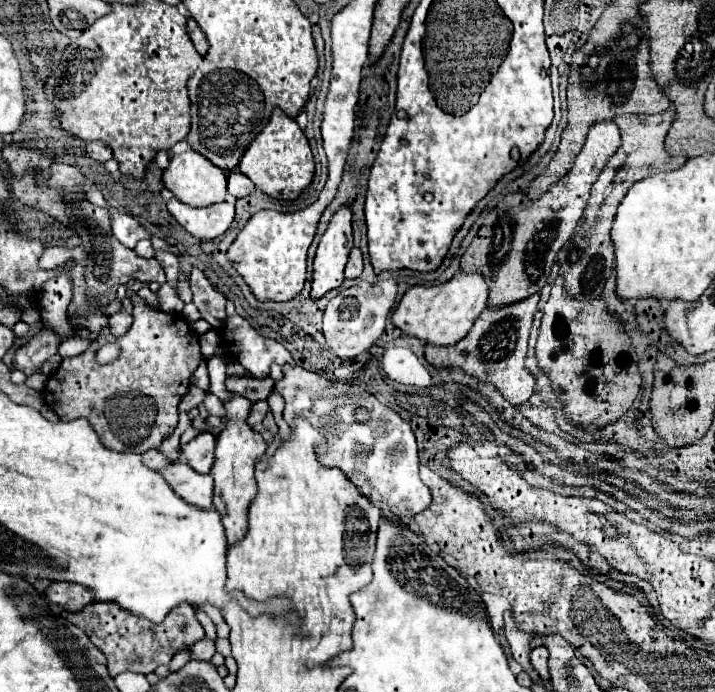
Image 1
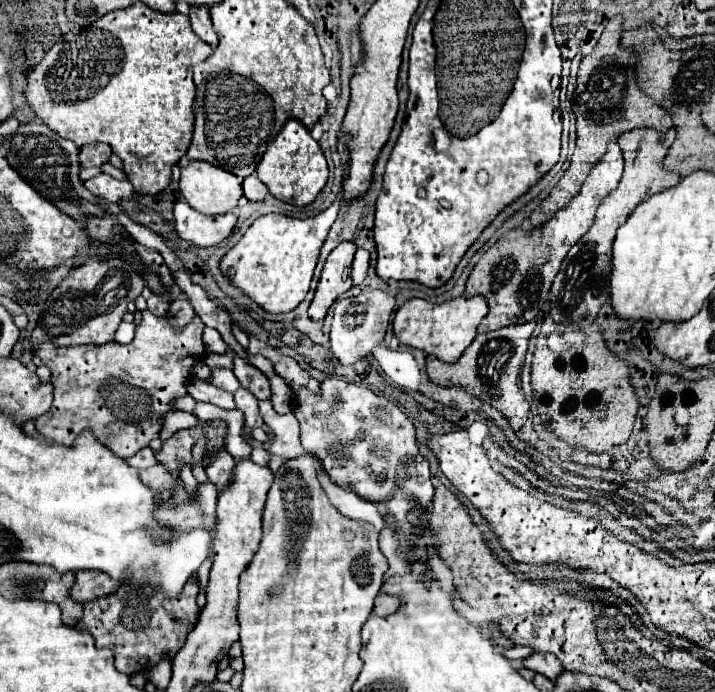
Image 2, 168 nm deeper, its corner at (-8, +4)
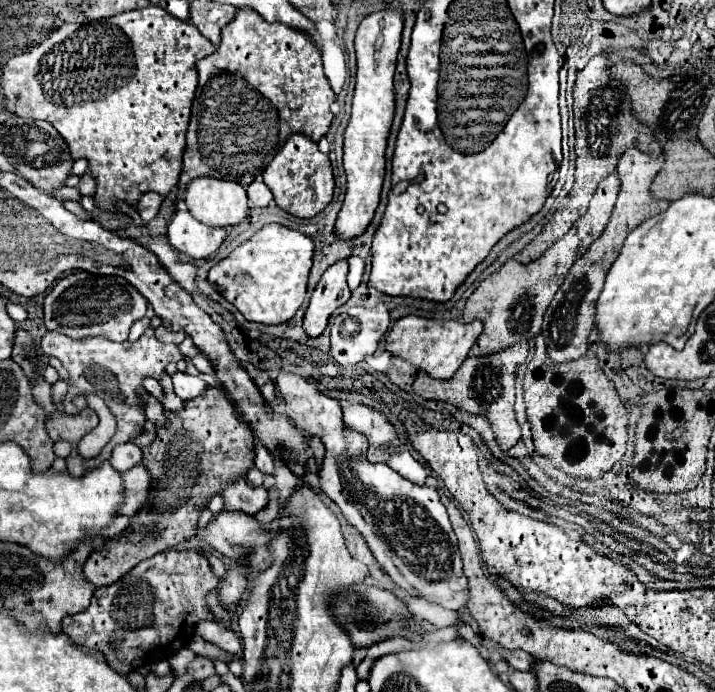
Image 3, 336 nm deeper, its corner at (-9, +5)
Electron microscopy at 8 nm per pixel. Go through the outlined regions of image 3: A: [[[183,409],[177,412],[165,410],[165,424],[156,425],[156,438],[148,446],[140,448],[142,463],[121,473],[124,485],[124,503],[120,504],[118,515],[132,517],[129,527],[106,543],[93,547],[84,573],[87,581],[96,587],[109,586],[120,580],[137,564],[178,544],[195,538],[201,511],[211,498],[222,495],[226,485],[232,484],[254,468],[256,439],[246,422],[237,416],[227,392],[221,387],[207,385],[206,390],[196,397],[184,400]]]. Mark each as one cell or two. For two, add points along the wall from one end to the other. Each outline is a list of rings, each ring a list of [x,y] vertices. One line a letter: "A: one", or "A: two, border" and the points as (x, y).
A: two, border (141, 464), (149, 474), (150, 482), (144, 504), (134, 514), (133, 518)

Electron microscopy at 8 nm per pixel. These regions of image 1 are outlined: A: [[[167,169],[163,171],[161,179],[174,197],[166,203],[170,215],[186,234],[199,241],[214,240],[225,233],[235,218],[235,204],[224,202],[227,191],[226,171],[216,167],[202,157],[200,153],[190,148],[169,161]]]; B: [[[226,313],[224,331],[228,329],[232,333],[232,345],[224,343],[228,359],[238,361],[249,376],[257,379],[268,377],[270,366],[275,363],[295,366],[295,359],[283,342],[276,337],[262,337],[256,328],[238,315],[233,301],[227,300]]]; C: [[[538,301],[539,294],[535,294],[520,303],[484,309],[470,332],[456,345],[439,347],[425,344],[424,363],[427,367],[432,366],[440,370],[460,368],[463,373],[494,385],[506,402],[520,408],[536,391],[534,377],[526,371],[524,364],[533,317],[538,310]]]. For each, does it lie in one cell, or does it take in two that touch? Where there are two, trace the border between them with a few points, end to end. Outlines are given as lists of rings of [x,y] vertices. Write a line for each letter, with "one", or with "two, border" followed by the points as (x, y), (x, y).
A: two, border (174, 197), (191, 206), (207, 206), (216, 202), (223, 202)
B: one
C: one

